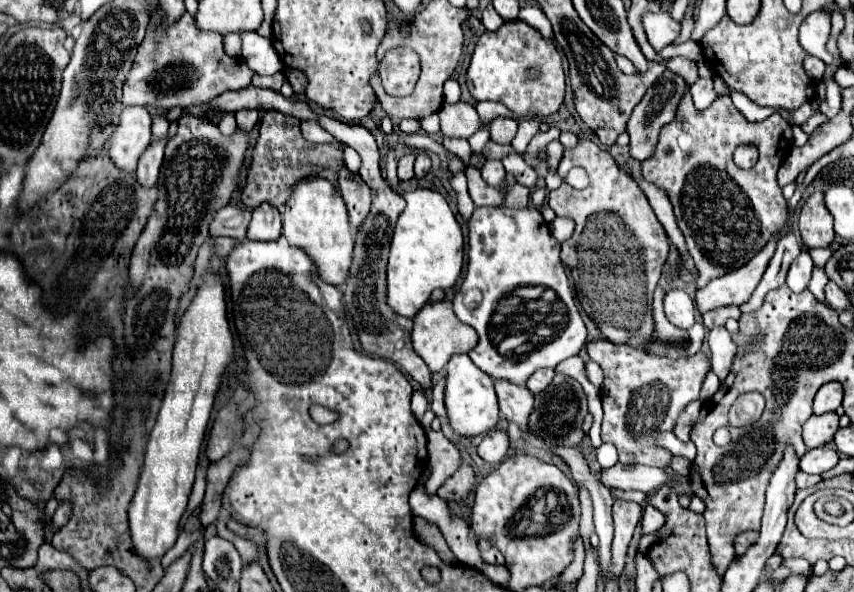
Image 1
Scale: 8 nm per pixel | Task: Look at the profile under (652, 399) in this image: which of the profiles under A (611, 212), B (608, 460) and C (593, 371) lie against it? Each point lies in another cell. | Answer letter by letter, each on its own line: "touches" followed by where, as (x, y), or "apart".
A: touches (624, 344)
B: touches (614, 446)
C: touches (600, 368)

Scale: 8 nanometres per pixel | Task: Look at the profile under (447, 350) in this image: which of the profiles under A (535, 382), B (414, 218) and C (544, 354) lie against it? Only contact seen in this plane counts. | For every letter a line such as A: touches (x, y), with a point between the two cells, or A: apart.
A: apart
B: touches (418, 311)
C: touches (466, 324)

